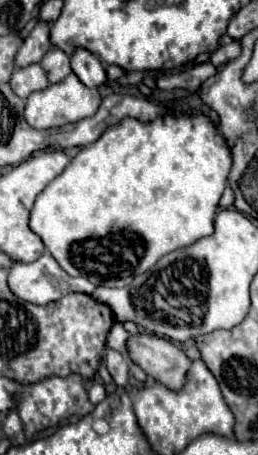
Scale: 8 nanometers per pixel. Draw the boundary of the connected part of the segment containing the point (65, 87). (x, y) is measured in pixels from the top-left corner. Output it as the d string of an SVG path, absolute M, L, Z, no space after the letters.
M70 74L66 76L60 84L50 84L44 92L34 92L28 96L26 100L26 108L24 108L24 118L26 122L36 128L36 130L46 130L46 128L60 128L72 122L78 122L82 118L94 116L96 108L100 106L100 94L96 88L88 88L84 84L80 84L80 80Z

